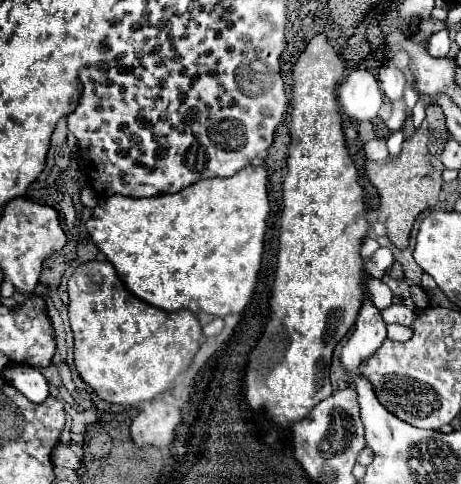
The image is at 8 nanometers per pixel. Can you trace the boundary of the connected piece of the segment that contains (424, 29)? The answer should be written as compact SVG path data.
M422 19L418 35L414 35L412 39L414 39L416 43L424 45L424 43L426 43L426 39L428 39L432 33L436 33L438 29L444 29L444 21L436 21L436 19Z

